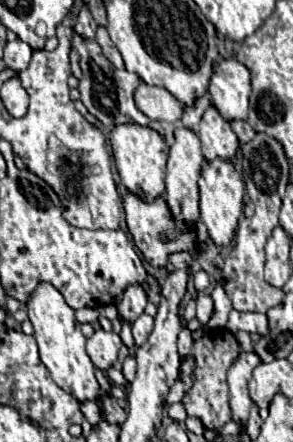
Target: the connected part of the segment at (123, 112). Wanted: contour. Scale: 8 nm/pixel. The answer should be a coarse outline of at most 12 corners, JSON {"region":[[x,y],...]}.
{"region":[[74,34],[80,100],[106,128],[160,122],[132,100],[140,78],[112,68],[96,40]]}

